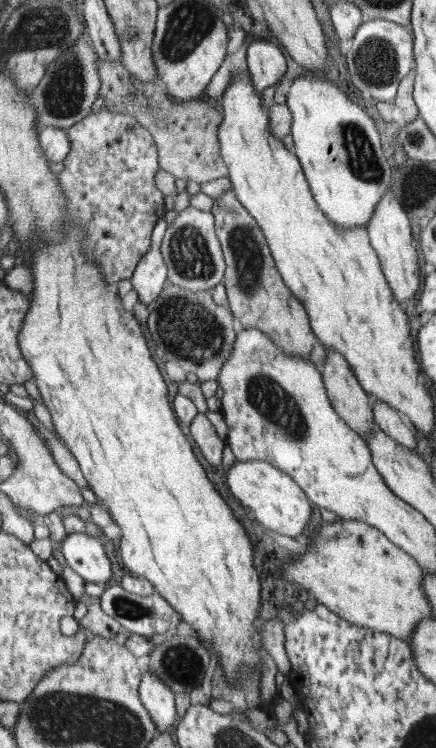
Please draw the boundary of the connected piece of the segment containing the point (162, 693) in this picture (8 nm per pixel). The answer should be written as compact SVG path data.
M149 670L144 672L139 689L143 705L151 711L152 718L160 732L171 732L176 722L176 709L174 706L174 693L171 687L166 686L157 676Z

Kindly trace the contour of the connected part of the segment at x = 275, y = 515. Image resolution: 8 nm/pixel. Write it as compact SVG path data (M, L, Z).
M259 460L236 461L223 475L234 497L254 512L255 520L260 521L261 526L293 539L302 538L313 513L312 502L290 475Z

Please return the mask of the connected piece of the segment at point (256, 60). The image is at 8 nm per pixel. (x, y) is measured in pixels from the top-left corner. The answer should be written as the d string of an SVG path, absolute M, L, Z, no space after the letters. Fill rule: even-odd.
M252 42L248 45L246 61L255 89L275 86L287 71L283 48L268 42Z

